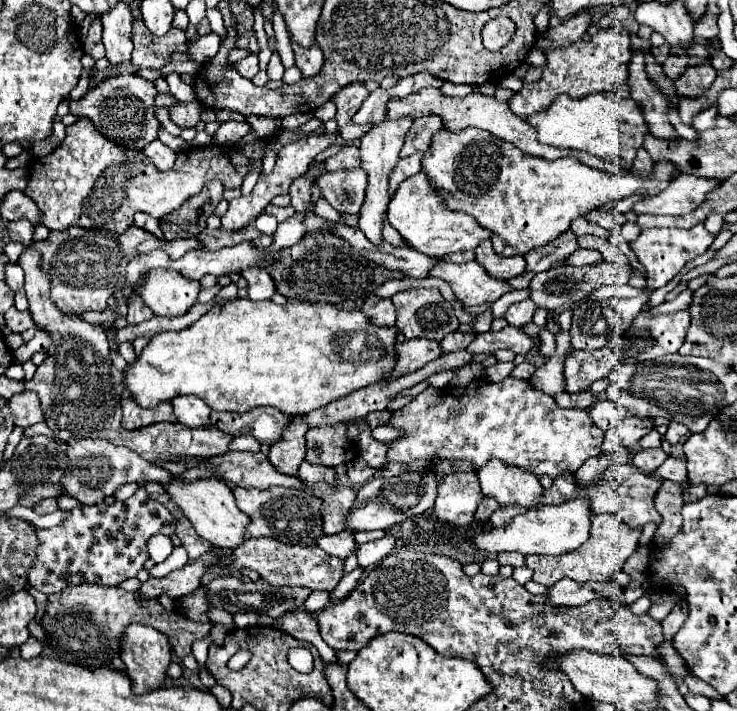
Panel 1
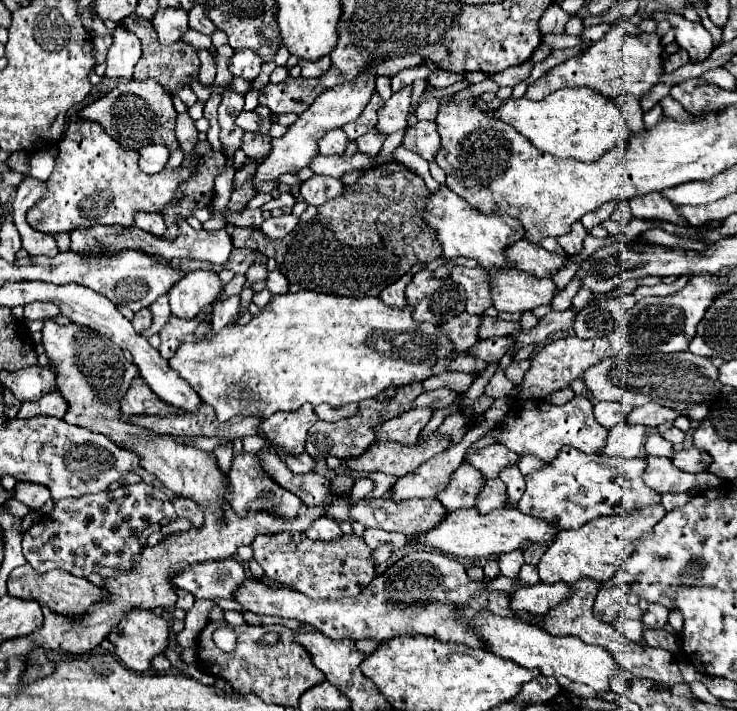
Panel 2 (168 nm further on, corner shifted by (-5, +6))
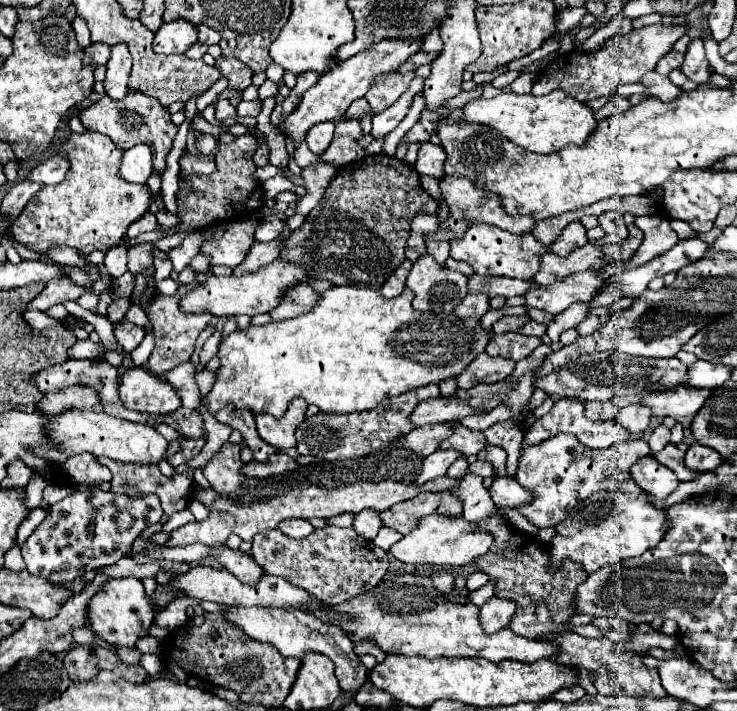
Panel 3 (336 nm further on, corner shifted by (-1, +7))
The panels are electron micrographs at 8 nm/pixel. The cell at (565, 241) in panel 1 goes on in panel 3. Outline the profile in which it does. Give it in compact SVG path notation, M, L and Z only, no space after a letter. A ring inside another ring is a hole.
M569 223L561 235L557 237L557 241L551 245L551 251L559 257L567 257L573 249L583 247L587 243L587 235L585 235L585 227L583 223Z

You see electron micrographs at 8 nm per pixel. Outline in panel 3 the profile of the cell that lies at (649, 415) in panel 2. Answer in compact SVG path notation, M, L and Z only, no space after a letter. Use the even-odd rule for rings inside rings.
M693 387L675 389L675 391L659 391L659 393L645 395L641 399L641 405L649 407L655 417L665 417L665 415L693 417L709 395L711 395L711 391L693 389Z

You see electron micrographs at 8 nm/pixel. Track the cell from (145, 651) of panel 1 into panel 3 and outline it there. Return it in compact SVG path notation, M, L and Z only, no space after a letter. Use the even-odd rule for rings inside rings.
M133 577L109 579L107 585L89 603L89 623L93 633L113 647L135 649L135 643L141 637L149 635L149 627L153 625L153 619L155 619L155 611L145 595L143 583Z

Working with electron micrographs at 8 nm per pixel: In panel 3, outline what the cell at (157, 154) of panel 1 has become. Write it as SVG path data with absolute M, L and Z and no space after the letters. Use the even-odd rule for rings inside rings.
M135 145L123 151L121 175L131 183L145 183L153 171L153 153L149 145Z

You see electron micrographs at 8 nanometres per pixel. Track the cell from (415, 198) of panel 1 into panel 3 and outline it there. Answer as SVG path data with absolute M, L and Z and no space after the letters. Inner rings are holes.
M471 221L463 237L451 241L451 257L469 263L479 275L497 275L497 277L517 277L529 281L539 269L539 255L549 251L541 241L537 241L531 233L513 235L495 225L475 223Z

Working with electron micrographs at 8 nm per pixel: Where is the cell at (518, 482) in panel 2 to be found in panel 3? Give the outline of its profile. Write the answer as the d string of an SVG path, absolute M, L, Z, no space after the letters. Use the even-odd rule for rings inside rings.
M489 445L487 449L483 449L483 453L477 455L479 459L483 461L489 461L495 469L495 477L507 477L507 467L505 467L505 461L507 461L507 455L501 447L495 447L495 445Z

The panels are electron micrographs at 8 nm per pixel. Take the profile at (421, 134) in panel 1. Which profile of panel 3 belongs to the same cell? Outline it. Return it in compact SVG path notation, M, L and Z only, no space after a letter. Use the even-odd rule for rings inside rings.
M431 141L419 143L419 157L415 163L415 169L421 175L431 175L435 179L441 179L443 173L443 161L445 161L445 151L441 145L435 145Z

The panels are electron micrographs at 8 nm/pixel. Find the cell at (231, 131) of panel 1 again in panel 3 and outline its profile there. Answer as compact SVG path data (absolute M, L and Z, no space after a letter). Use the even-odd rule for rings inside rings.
M241 101L237 105L239 117L257 117L261 111L261 101Z

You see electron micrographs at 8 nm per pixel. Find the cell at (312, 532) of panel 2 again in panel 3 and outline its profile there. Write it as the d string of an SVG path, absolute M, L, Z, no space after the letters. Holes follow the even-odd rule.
M287 519L279 523L279 529L293 539L303 539L315 531L315 527L307 519Z

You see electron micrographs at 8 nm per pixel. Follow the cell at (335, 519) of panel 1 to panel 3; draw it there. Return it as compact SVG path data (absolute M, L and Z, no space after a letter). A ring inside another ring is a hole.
M427 491L427 493L419 493L411 501L403 501L389 507L387 511L381 511L379 517L385 527L405 535L407 531L415 529L421 523L421 519L427 515L433 515L433 513L461 515L461 511L463 511L463 505L457 497L451 497L445 491L439 491L439 493Z

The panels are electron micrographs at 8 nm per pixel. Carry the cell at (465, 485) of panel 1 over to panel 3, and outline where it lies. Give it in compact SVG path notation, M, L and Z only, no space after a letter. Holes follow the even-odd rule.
M495 477L493 485L489 487L489 495L495 505L501 507L519 507L531 499L531 493L527 493L527 489L523 489L513 477Z

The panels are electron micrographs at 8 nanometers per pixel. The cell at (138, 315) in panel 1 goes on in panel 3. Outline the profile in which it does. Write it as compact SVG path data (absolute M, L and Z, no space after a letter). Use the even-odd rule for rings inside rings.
M125 323L123 327L115 329L115 337L119 345L125 349L125 353L131 353L143 341L143 335L145 335L145 329L133 323Z

